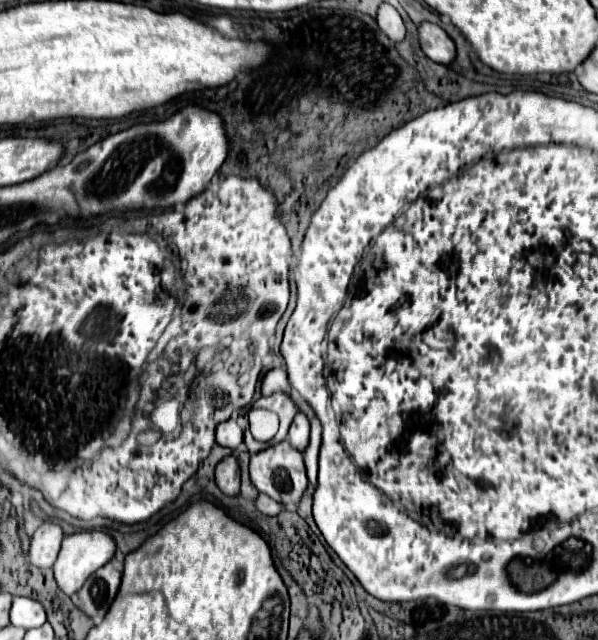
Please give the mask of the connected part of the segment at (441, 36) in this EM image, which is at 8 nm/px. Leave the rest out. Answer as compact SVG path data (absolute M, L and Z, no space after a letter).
M422 22L418 26L418 38L420 38L420 48L422 52L438 62L438 64L450 64L456 56L456 48L454 42L450 40L450 36L436 24L432 22Z

